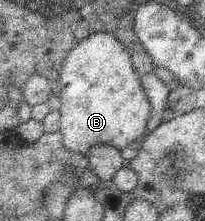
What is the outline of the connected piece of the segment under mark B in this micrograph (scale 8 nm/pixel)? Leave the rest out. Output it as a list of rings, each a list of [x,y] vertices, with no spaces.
[[[97,32],[77,44],[62,61],[55,91],[61,98],[60,133],[63,145],[75,159],[84,162],[89,150],[98,145],[112,145],[123,151],[134,141],[141,140],[152,110],[151,102],[142,88],[140,76],[131,66],[127,48],[116,38],[115,33]]]

